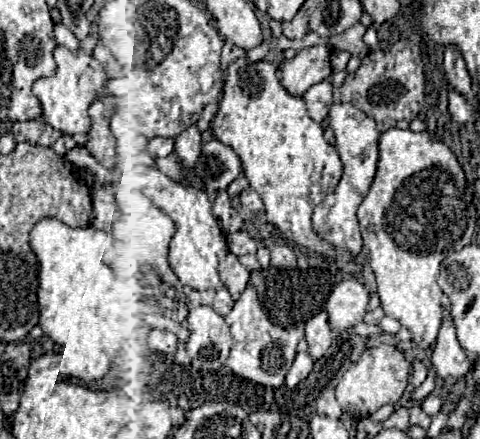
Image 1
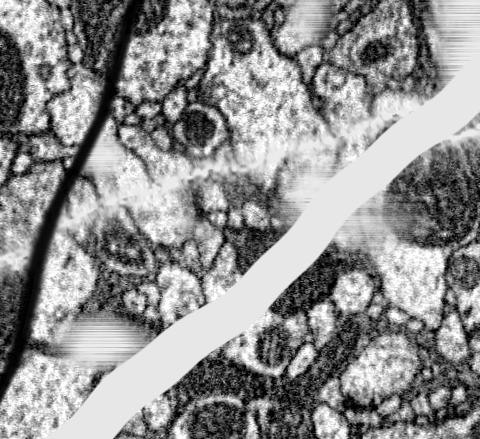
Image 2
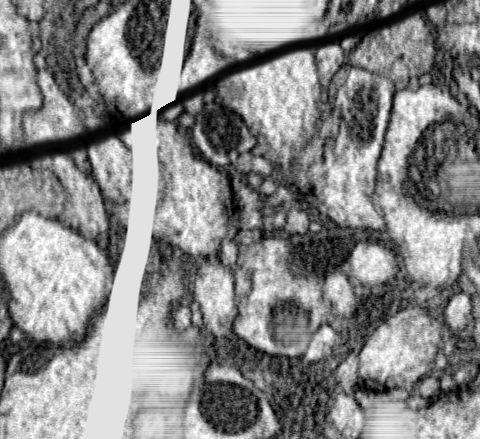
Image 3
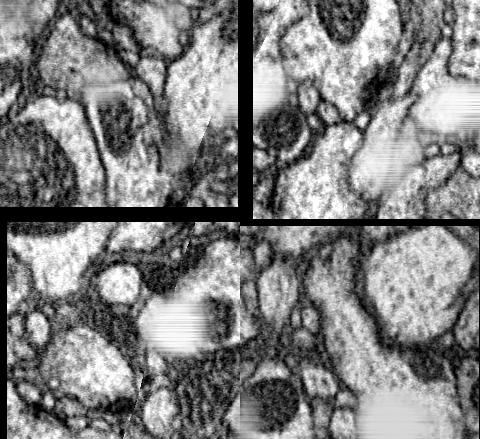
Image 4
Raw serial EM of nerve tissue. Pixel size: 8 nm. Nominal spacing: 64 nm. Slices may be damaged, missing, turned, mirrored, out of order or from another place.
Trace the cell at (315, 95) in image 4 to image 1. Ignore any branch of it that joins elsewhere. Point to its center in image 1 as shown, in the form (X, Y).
(187, 146)

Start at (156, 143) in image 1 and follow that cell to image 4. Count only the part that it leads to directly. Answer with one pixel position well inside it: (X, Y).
(327, 113)

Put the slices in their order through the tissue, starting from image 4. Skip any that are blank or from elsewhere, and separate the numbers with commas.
4, 3, 2, 1

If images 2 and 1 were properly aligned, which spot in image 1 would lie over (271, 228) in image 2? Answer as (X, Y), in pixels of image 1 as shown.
(298, 266)

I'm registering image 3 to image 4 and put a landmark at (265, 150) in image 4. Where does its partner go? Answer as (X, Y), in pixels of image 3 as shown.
(240, 153)

